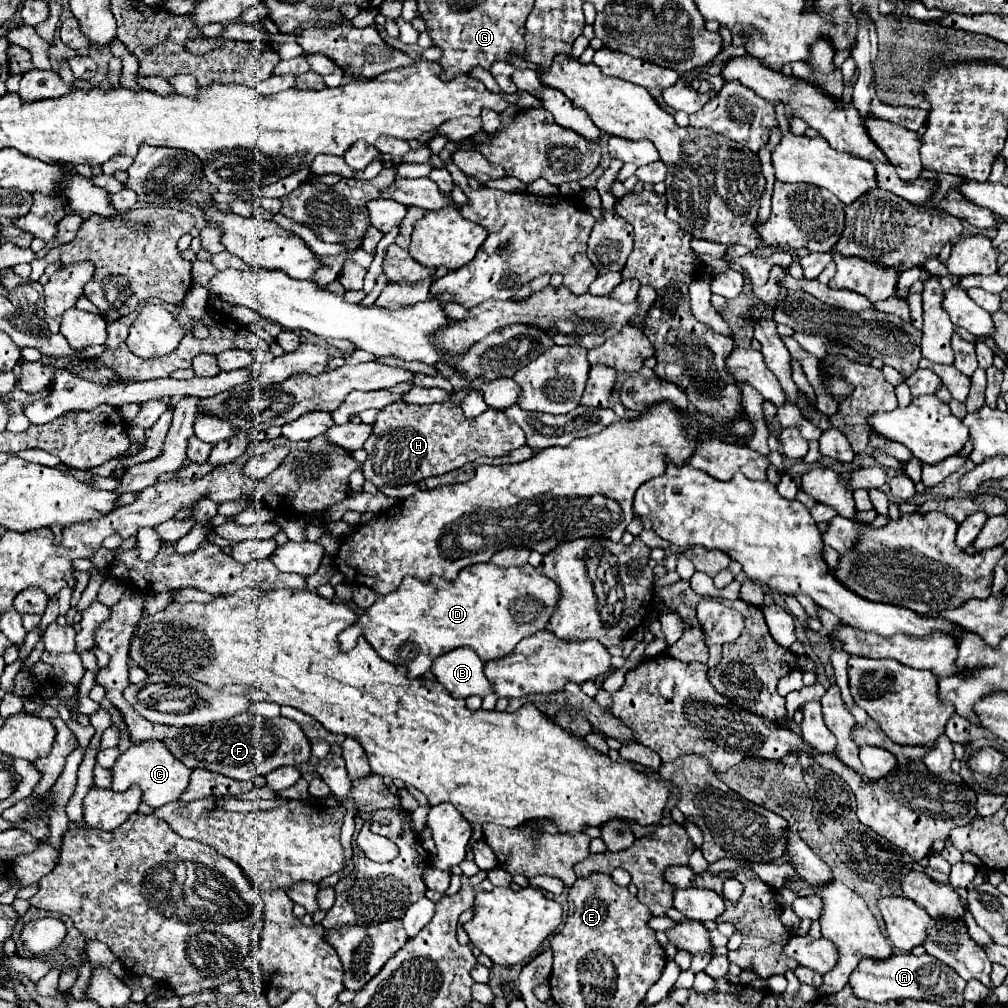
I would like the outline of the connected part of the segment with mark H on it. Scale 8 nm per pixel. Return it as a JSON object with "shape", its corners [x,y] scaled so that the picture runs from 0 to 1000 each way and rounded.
{"shape":[[[397,398],[381,404],[373,414],[371,430],[361,439],[365,453],[359,461],[359,469],[373,483],[405,481],[454,465],[474,453],[498,453],[520,439],[520,428],[492,406],[482,406],[472,416],[464,416],[456,404],[444,400],[405,402]]]}

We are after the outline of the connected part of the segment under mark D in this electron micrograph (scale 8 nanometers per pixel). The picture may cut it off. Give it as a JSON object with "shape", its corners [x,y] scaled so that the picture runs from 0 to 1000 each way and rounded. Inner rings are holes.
{"shape":[[[488,559],[466,561],[456,566],[452,576],[429,572],[427,578],[421,578],[403,572],[397,584],[377,590],[353,620],[337,628],[335,636],[345,646],[361,630],[379,654],[405,662],[405,672],[413,674],[423,670],[437,650],[454,642],[468,642],[478,656],[508,648],[520,632],[544,622],[556,592],[556,582],[528,561],[504,564]]]}

